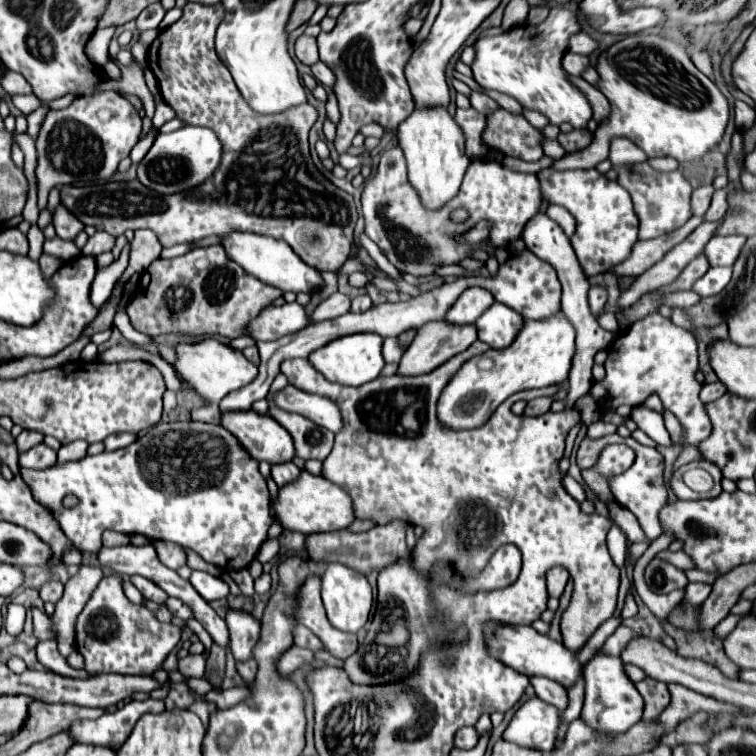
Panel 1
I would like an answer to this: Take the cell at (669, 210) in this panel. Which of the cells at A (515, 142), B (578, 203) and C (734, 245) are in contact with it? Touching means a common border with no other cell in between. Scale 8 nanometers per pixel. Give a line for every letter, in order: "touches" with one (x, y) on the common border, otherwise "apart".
A: apart
B: touches (633, 206)
C: apart

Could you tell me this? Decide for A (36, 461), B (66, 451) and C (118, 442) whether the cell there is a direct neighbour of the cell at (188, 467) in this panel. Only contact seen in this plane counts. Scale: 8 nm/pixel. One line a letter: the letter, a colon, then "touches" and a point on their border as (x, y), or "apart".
A: touches (38, 468)
B: touches (72, 460)
C: touches (122, 447)

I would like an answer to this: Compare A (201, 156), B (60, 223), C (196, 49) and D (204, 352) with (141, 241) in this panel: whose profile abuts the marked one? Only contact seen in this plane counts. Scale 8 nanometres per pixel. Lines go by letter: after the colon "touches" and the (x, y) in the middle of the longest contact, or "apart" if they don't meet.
A: apart
B: apart
C: touches (154, 232)
D: apart

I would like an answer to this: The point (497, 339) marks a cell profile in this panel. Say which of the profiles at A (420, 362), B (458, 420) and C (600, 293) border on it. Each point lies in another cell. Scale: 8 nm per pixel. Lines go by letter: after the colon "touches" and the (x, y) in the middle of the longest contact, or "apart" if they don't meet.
A: touches (476, 331)
B: touches (513, 338)
C: apart

